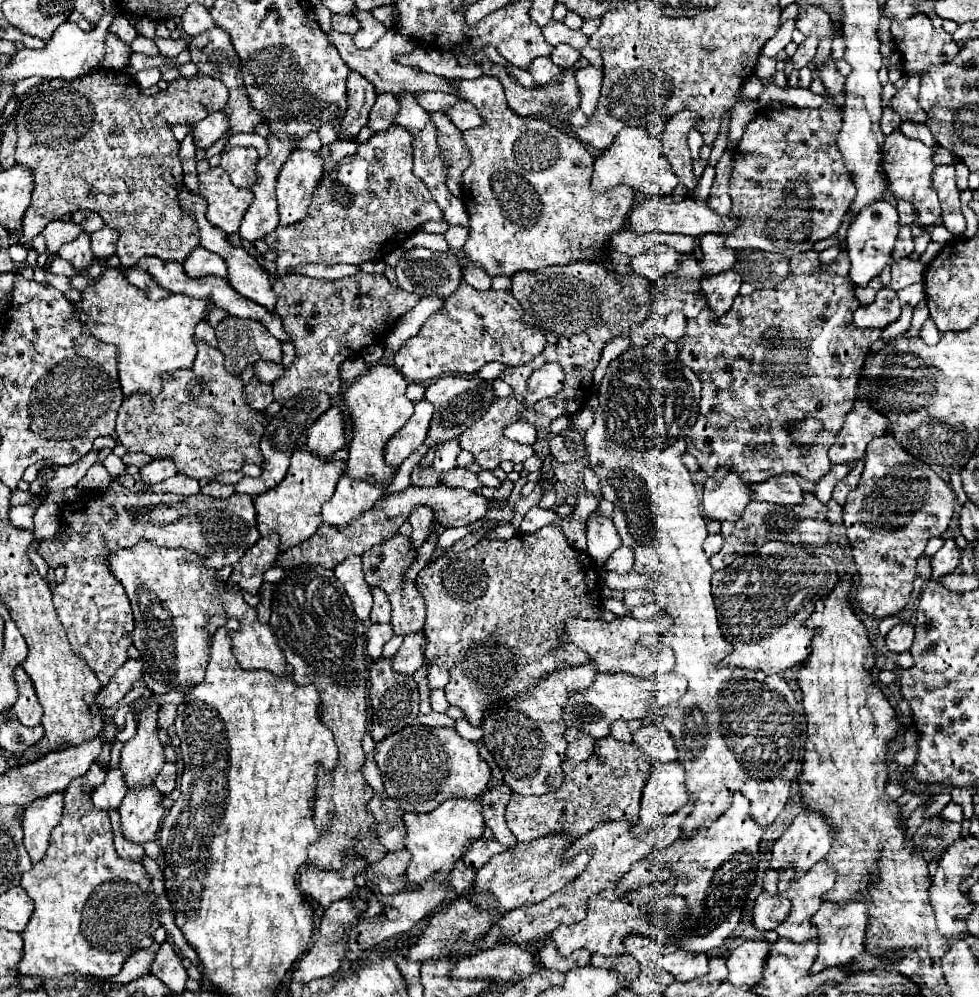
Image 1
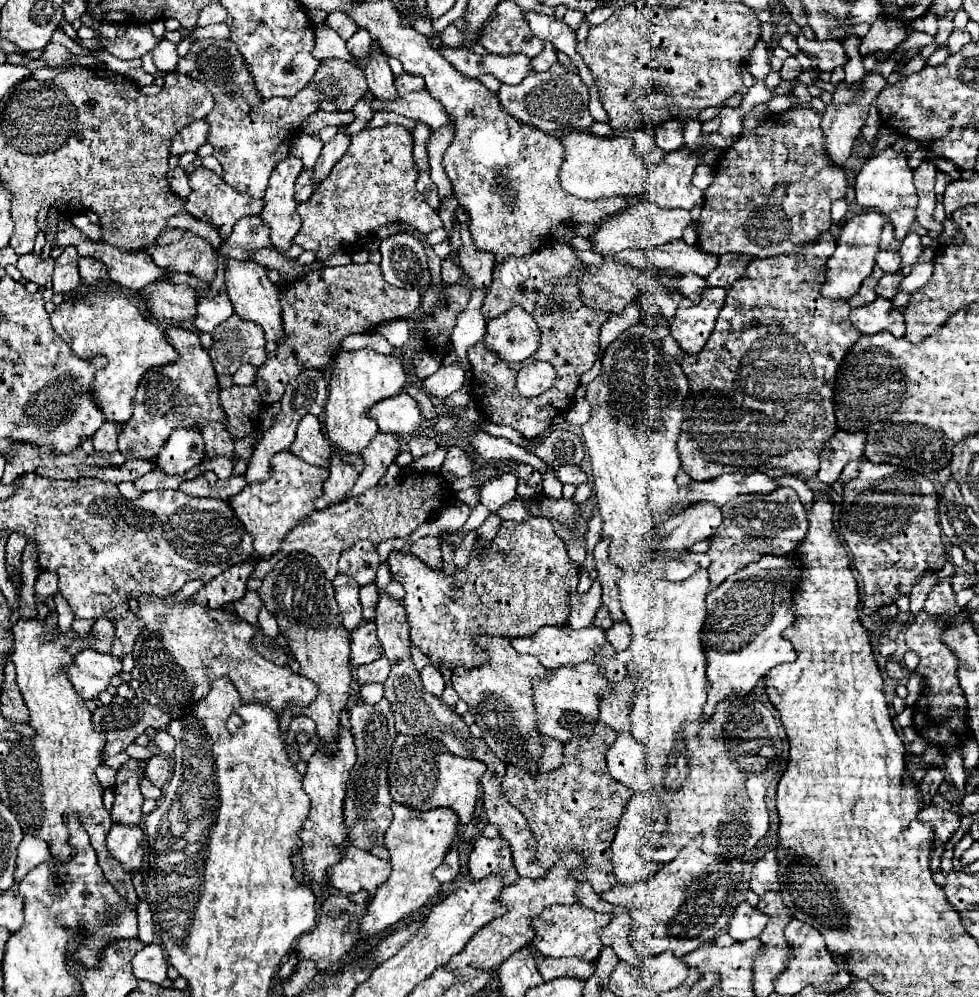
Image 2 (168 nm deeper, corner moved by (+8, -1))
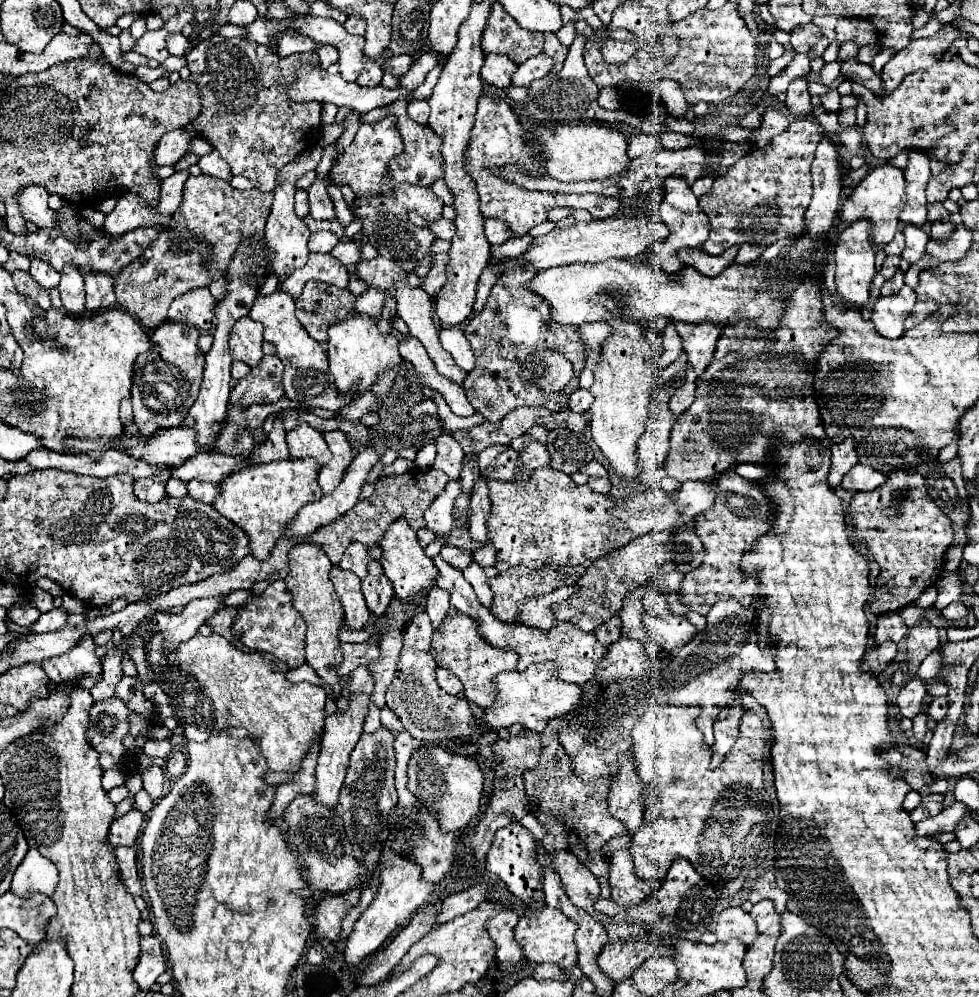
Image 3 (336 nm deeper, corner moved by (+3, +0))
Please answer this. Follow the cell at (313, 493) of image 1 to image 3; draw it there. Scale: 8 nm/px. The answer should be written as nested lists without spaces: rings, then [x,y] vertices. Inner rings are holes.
[[[282,459],[226,477],[220,497],[212,503],[226,519],[234,521],[250,535],[250,549],[256,559],[266,559],[282,537],[286,523],[298,515],[300,507],[318,501],[322,489],[318,487],[318,463],[314,459]]]

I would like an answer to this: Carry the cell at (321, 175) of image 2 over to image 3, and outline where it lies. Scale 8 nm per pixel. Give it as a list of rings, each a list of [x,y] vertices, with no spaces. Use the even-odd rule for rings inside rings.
[[[316,177],[314,183],[308,187],[308,195],[310,195],[310,215],[314,215],[314,219],[332,219],[336,217],[334,213],[334,205],[328,193],[328,177]]]

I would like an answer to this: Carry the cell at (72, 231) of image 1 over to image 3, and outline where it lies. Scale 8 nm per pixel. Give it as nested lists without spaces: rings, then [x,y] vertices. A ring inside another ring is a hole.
[[[126,195],[118,197],[118,205],[114,211],[106,215],[104,229],[108,229],[110,235],[124,235],[136,227],[152,225],[154,213],[142,203],[140,199],[126,199]]]

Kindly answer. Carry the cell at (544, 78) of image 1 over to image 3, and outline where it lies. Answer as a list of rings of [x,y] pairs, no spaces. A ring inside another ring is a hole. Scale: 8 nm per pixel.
[[[486,55],[480,77],[488,85],[504,89],[510,85],[510,79],[512,79],[516,67],[518,65],[510,63],[510,59],[506,59],[504,55]]]

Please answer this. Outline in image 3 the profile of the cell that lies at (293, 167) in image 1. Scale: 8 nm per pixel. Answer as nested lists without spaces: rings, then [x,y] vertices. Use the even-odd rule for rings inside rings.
[[[310,147],[306,151],[302,151],[302,155],[298,155],[298,159],[290,161],[286,167],[282,167],[282,171],[278,171],[278,179],[276,179],[276,189],[274,189],[274,205],[272,205],[272,211],[268,215],[268,221],[266,221],[266,229],[264,229],[264,235],[266,235],[266,241],[270,245],[270,249],[274,249],[274,261],[272,261],[272,271],[280,277],[280,281],[290,275],[292,271],[300,269],[306,259],[308,259],[308,237],[310,237],[310,231],[306,229],[304,221],[298,219],[298,215],[294,213],[294,191],[296,191],[296,181],[310,169],[316,169],[316,165],[320,163],[320,157],[322,157],[322,147]]]

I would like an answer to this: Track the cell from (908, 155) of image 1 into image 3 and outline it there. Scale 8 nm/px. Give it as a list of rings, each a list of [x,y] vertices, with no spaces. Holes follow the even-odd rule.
[[[882,165],[874,167],[854,189],[854,193],[846,199],[840,217],[842,221],[858,221],[858,219],[868,219],[872,221],[872,241],[878,245],[886,245],[894,239],[900,219],[898,215],[902,213],[902,207],[906,207],[906,193],[904,193],[904,171],[892,165]]]

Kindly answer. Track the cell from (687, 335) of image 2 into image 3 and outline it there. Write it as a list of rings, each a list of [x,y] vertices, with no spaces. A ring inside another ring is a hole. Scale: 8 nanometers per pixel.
[[[676,323],[676,331],[682,337],[684,351],[688,353],[688,363],[692,365],[696,377],[702,375],[712,359],[722,329],[714,323]]]

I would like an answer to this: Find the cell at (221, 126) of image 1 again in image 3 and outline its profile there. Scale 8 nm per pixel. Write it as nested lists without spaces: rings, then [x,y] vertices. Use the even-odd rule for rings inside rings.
[[[182,129],[168,131],[156,145],[154,163],[156,165],[176,165],[188,153],[192,141],[194,139],[190,139],[190,135],[186,135],[186,131]]]

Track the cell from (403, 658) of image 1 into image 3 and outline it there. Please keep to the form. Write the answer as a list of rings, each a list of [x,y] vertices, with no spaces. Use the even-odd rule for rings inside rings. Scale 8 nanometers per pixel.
[[[358,667],[356,671],[352,671],[350,677],[350,707],[344,713],[334,713],[328,715],[324,721],[324,735],[322,735],[322,749],[318,755],[318,765],[316,765],[316,789],[312,793],[314,803],[324,805],[326,809],[334,811],[334,807],[338,805],[338,795],[342,789],[342,779],[346,775],[346,767],[350,761],[350,753],[354,751],[360,733],[362,733],[362,725],[364,719],[368,715],[368,703],[370,703],[370,695],[374,691],[374,677],[370,675],[368,667]]]

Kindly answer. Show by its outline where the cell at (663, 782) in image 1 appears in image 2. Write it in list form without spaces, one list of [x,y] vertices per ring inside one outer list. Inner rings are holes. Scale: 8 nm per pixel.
[[[637,794],[629,800],[621,820],[619,820],[619,826],[617,826],[617,832],[615,832],[615,838],[613,838],[613,844],[611,844],[611,854],[613,854],[613,874],[615,874],[615,882],[617,884],[637,884],[637,882],[643,882],[643,880],[649,880],[659,868],[655,868],[657,864],[651,864],[651,862],[643,862],[641,856],[639,856],[639,848],[649,844],[653,838],[659,838],[659,832],[665,824],[663,820],[663,814],[661,812],[661,806],[657,802],[657,798],[653,794]],[[659,814],[659,822],[657,824],[649,824],[649,818]]]

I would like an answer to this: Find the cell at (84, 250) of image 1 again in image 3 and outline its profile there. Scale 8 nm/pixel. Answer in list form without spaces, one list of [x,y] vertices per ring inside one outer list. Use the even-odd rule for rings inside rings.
[[[70,263],[60,271],[60,275],[62,275],[62,279],[60,279],[58,291],[60,291],[62,305],[70,315],[80,315],[84,311],[84,281],[82,281],[82,273],[78,271],[78,267],[74,267]]]

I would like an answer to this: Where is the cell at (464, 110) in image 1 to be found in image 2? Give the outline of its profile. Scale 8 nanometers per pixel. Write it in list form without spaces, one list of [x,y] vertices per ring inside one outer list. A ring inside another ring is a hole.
[[[427,90],[411,92],[407,96],[399,96],[397,100],[377,100],[375,96],[371,96],[371,92],[367,92],[365,96],[369,96],[369,104],[375,112],[395,112],[417,122],[425,122],[429,128],[441,128],[441,124],[445,124],[447,120],[447,112],[445,108],[441,108],[441,102],[433,100]]]

